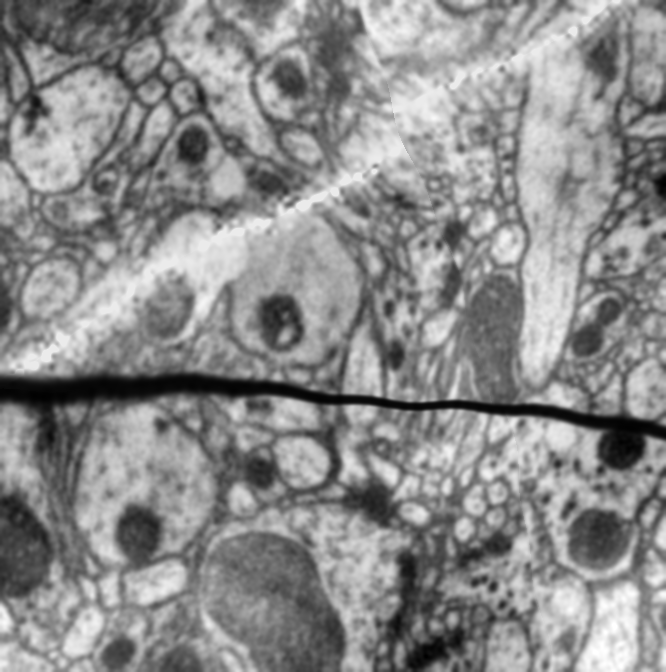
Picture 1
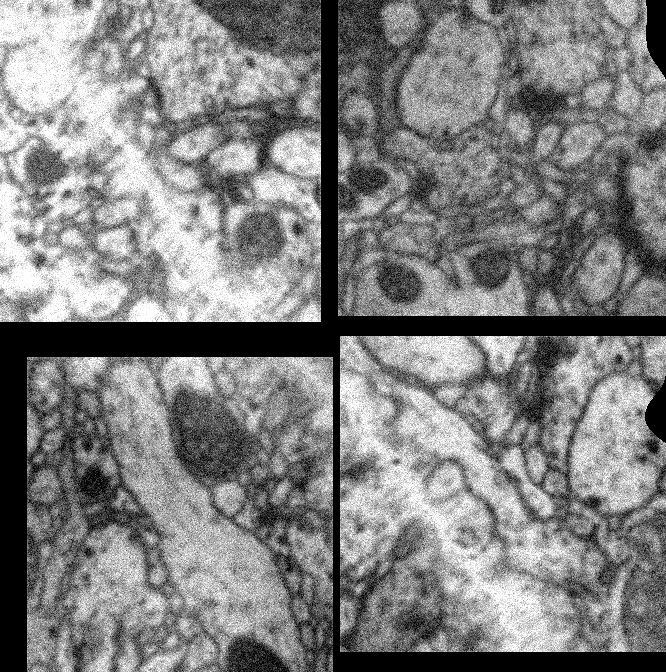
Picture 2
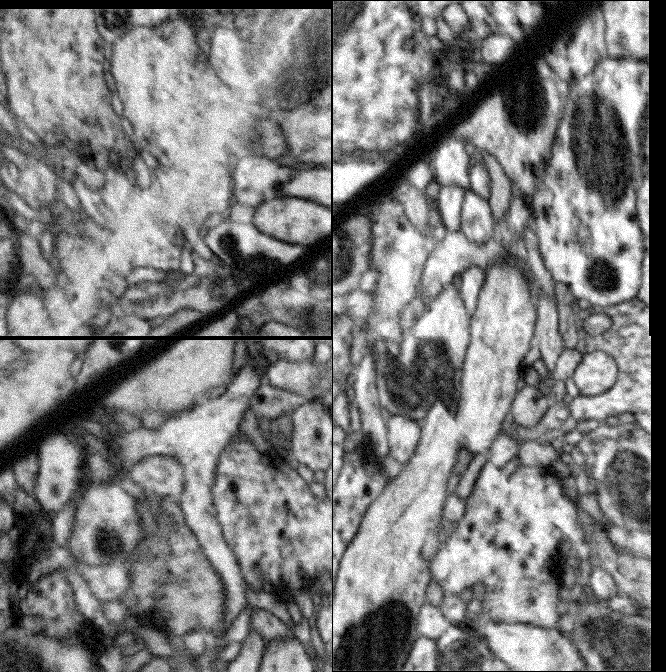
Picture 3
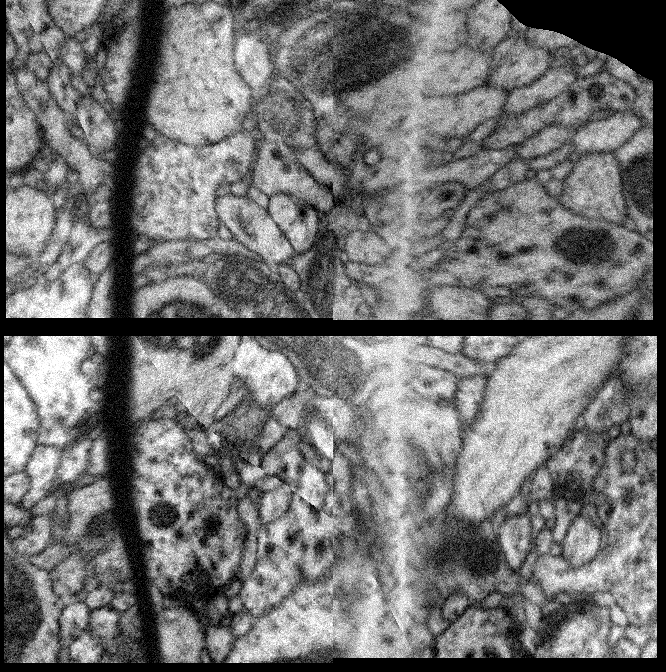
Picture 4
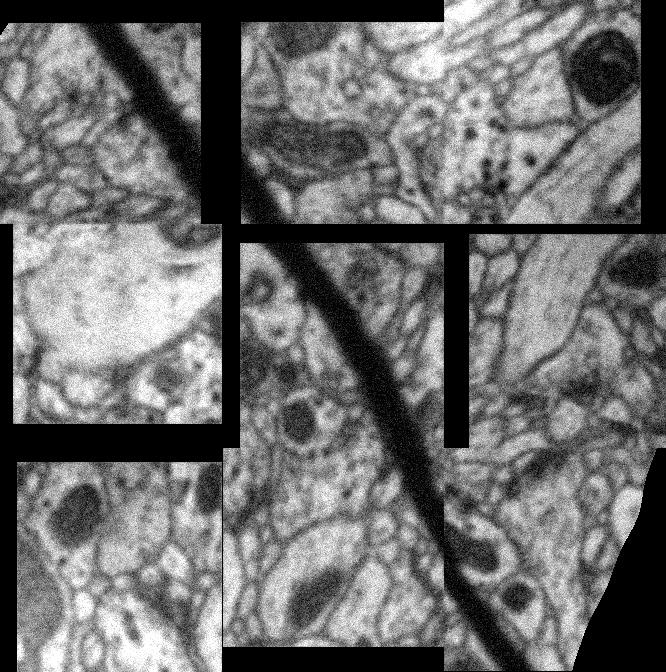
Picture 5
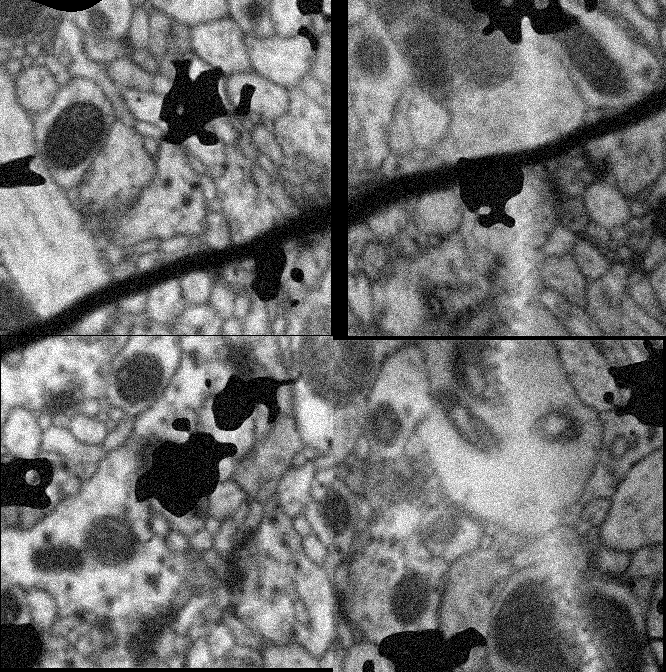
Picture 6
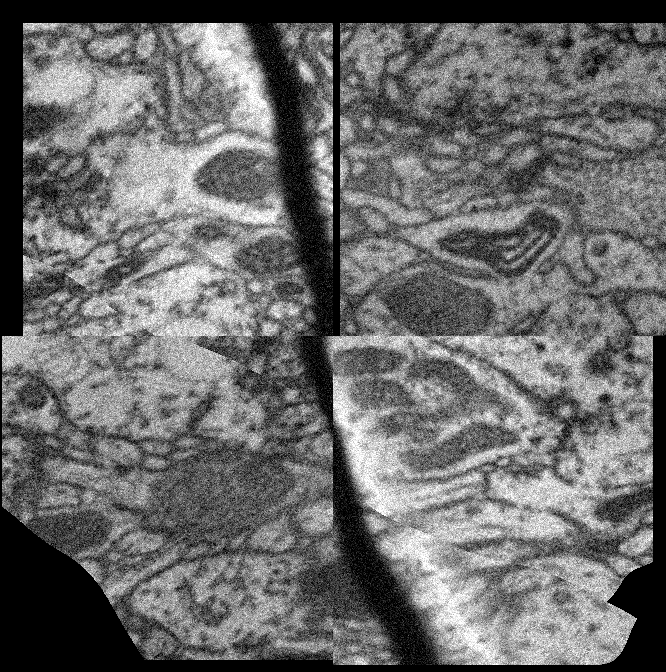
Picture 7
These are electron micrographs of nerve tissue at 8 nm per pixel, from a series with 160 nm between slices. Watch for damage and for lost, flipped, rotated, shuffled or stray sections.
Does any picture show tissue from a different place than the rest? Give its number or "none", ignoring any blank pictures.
7

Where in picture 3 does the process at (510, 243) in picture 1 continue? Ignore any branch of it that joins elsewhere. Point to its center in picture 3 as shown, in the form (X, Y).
(403, 438)

